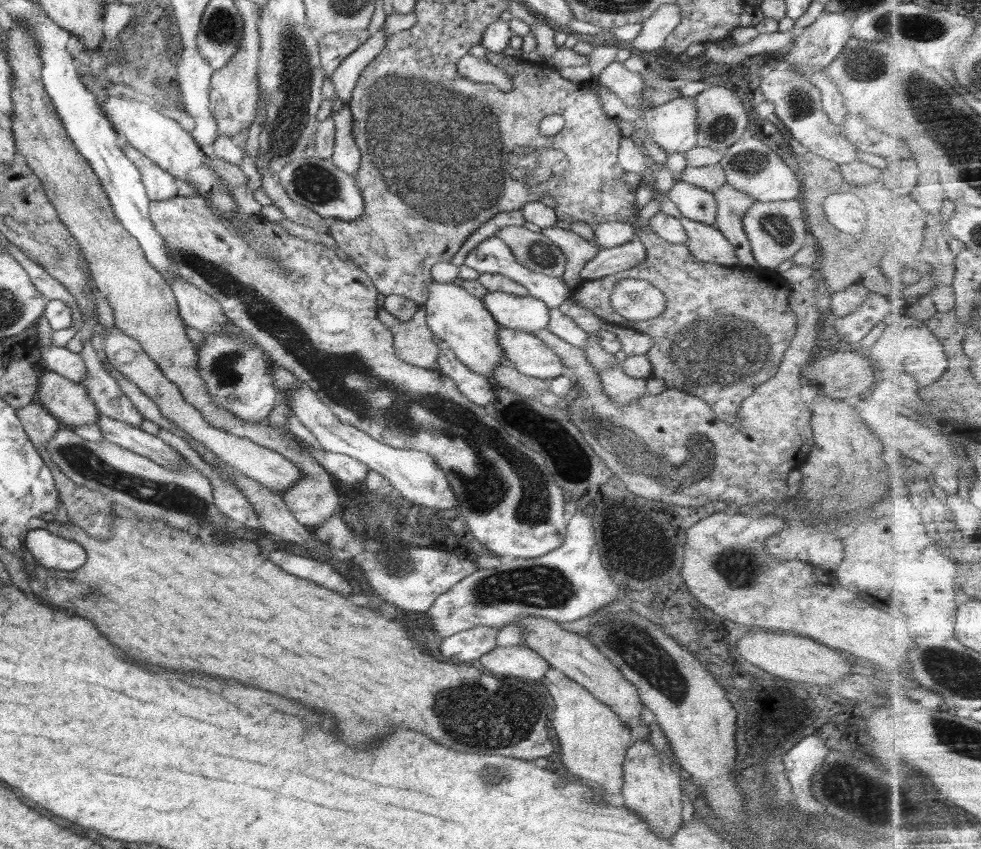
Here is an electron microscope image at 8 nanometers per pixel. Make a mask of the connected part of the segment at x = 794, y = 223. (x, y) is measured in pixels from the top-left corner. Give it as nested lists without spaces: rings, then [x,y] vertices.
[[[797,199],[752,203],[744,213],[742,222],[757,268],[776,271],[779,264],[792,258],[805,246],[810,237],[804,216],[804,211]]]

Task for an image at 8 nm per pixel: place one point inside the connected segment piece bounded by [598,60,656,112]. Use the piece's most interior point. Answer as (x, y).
(628, 86)

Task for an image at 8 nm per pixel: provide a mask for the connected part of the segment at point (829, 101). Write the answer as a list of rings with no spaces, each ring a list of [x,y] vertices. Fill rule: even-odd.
[[[816,68],[809,80],[821,90],[823,110],[828,115],[830,122],[840,126],[840,130],[844,132],[842,122],[845,119],[846,108],[844,108],[844,100],[840,96],[838,88],[828,79],[828,75],[824,73],[824,68]]]

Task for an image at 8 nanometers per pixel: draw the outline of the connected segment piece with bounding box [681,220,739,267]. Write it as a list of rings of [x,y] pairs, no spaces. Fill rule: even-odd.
[[[682,221],[688,236],[688,250],[694,260],[700,262],[713,262],[719,265],[729,266],[739,265],[738,257],[734,248],[719,229],[704,223]]]

